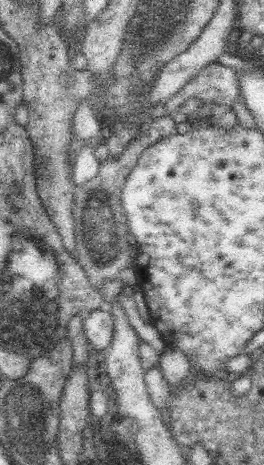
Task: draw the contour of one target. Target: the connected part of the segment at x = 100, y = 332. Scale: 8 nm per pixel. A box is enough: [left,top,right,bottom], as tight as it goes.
[83,308,114,354]

